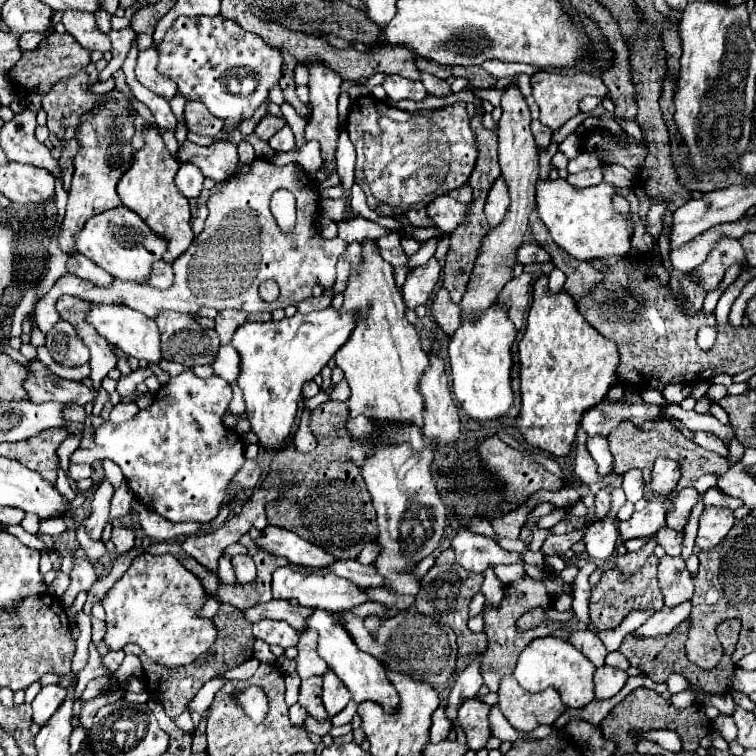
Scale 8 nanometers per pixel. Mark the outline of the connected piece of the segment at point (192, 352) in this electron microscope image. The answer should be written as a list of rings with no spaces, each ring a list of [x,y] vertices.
[[[173,310],[157,314],[155,320],[165,360],[179,362],[189,368],[199,364],[213,364],[213,354],[217,354],[217,346],[221,346],[215,330],[203,328],[189,314]]]

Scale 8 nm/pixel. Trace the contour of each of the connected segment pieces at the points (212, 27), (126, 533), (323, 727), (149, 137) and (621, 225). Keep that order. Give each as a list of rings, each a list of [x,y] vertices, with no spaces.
[[[221,16],[177,18],[155,50],[159,54],[157,70],[177,84],[179,94],[187,100],[203,102],[213,116],[227,124],[249,120],[267,100],[269,88],[281,78],[281,52]]]
[[[117,526],[113,528],[113,536],[111,536],[115,548],[117,548],[117,554],[123,554],[123,552],[129,552],[135,544],[135,530],[133,528],[127,528],[127,526]]]
[[[307,716],[305,728],[307,728],[307,732],[313,732],[317,736],[325,736],[331,730],[331,720],[315,720],[313,716]]]
[[[151,126],[145,132],[145,148],[135,154],[131,168],[125,172],[125,176],[119,180],[119,186],[117,186],[123,206],[139,214],[157,236],[167,240],[167,252],[163,254],[163,260],[169,264],[173,264],[173,260],[179,258],[195,238],[191,230],[189,202],[179,194],[175,186],[177,170],[179,170],[179,162],[165,148],[157,128]]]
[[[567,180],[537,182],[537,212],[547,226],[553,242],[577,260],[593,260],[605,256],[625,256],[635,230],[635,220],[613,208],[615,186],[597,184],[593,188],[575,188]]]

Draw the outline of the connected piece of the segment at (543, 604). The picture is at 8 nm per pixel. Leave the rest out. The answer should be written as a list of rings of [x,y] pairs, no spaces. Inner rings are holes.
[[[523,576],[521,580],[505,586],[505,596],[503,600],[493,606],[493,604],[485,604],[485,610],[483,610],[483,620],[485,620],[485,626],[483,626],[483,632],[487,634],[487,648],[479,654],[481,656],[481,674],[483,674],[483,680],[485,684],[491,688],[491,692],[497,692],[499,690],[499,682],[503,676],[507,674],[513,674],[515,670],[515,662],[517,662],[517,656],[521,654],[521,650],[533,640],[533,638],[543,638],[543,636],[551,636],[555,634],[557,630],[563,628],[563,622],[551,622],[551,620],[545,620],[541,622],[537,628],[533,630],[527,630],[527,632],[519,632],[515,628],[515,622],[535,610],[535,608],[543,608],[543,610],[551,610],[555,606],[555,598],[549,596],[545,584],[541,580],[535,580],[531,576]]]

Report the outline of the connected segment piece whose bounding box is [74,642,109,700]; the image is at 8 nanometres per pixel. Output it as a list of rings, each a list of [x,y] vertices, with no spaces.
[[[91,642],[89,645],[89,658],[86,666],[78,672],[77,685],[74,698],[81,698],[87,683],[101,675],[109,675],[108,670],[102,665],[102,657],[97,651],[95,645]]]

